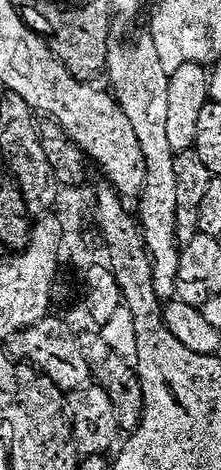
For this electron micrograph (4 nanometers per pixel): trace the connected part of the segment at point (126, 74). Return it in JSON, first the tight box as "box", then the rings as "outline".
{"box":[104,33,180,301],"outline":[[[142,33],[138,43],[111,42],[104,75],[105,78],[110,78],[109,90],[120,105],[120,109],[124,109],[124,117],[128,117],[128,122],[132,124],[132,129],[136,133],[136,141],[140,141],[140,151],[144,153],[146,180],[141,193],[136,196],[136,203],[138,203],[136,218],[138,226],[142,228],[146,251],[150,254],[154,298],[159,301],[172,299],[175,298],[176,267],[178,265],[180,244],[178,238],[174,236],[176,233],[176,173],[172,173],[172,165],[174,164],[175,152],[168,145],[168,136],[166,130],[164,130],[168,114],[168,81],[170,76],[165,73],[163,66],[160,65],[153,41],[146,33]]]}

